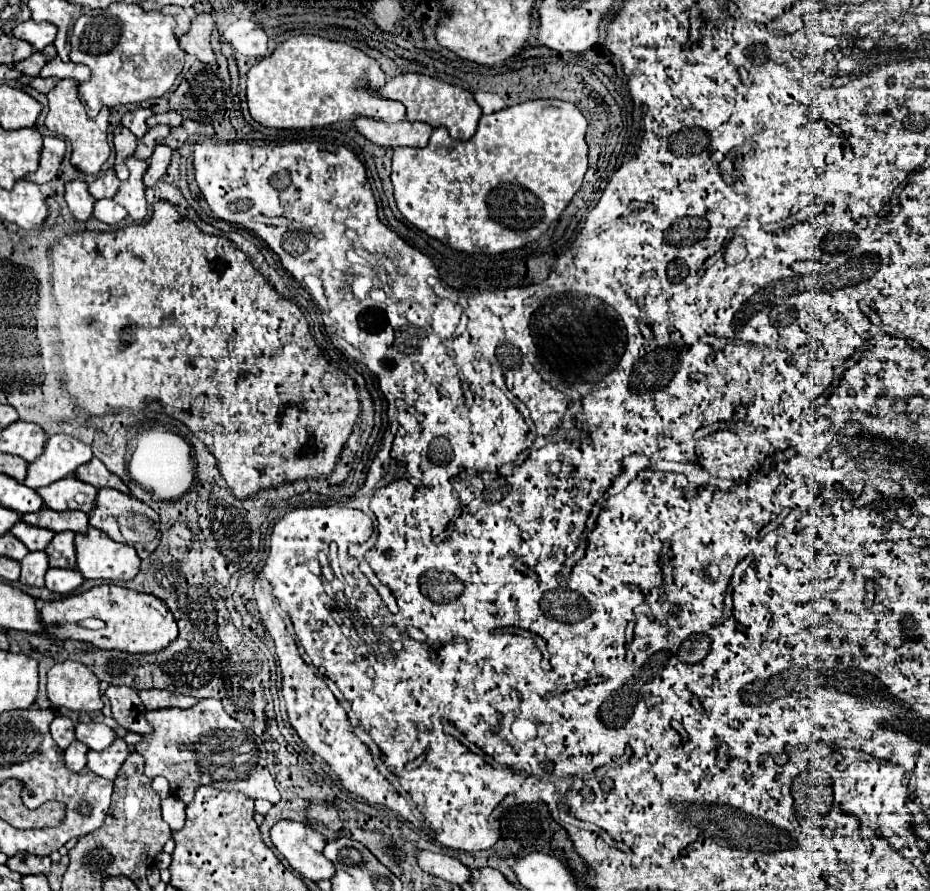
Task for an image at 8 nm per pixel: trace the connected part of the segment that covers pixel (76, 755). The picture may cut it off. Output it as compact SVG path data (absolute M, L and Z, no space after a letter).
M79 741L71 743L71 747L65 749L65 765L67 765L67 769L81 771L87 765L87 759L85 759L87 751L89 751L89 747L79 743Z

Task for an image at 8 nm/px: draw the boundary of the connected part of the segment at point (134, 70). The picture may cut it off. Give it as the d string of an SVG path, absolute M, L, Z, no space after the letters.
M111 3L105 9L87 9L73 25L71 33L71 61L79 65L87 65L91 69L91 79L79 83L79 95L85 105L87 117L95 119L101 107L119 107L129 103L143 103L147 99L163 97L177 75L183 69L185 51L179 47L177 37L173 33L175 19L171 15L161 15L159 11L143 11L139 5L129 3Z

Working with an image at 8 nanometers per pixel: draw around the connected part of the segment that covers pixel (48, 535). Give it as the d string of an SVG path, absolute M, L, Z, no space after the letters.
M23 521L17 523L11 529L11 533L17 539L21 539L27 545L29 551L41 551L41 549L45 549L51 543L51 539L55 537L53 531L47 531L47 529L41 529L41 527L31 527L31 525L23 523Z

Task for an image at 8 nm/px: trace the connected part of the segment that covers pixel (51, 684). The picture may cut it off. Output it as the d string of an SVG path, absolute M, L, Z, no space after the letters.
M63 661L47 673L47 695L55 707L93 713L103 707L99 679L79 661Z

